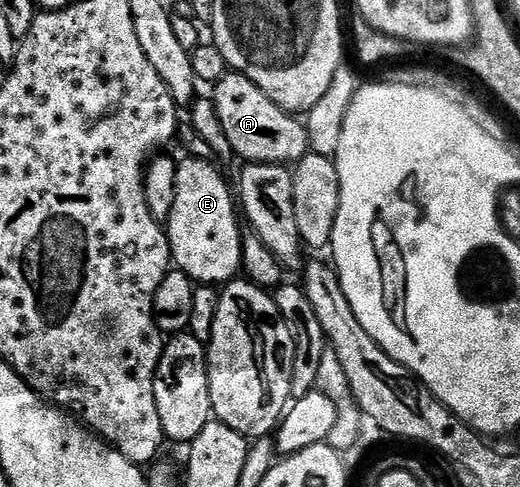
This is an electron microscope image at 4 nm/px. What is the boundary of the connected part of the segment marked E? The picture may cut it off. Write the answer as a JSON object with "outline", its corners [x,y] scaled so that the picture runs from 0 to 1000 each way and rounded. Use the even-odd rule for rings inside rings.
{"outline":[[[362,324],[340,339],[335,427],[319,458],[337,552],[360,563],[379,583],[437,583],[448,577],[469,542],[462,515],[462,456],[465,464],[448,384],[446,390],[438,384],[437,370],[404,335],[385,324]]]}

